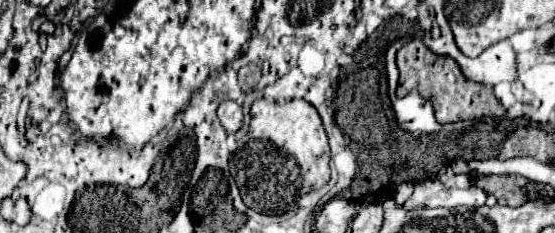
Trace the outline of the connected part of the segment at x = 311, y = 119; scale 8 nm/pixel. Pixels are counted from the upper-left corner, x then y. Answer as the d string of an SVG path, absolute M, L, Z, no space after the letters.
M256 99L250 115L250 131L238 141L238 151L230 159L230 171L240 187L242 201L266 215L294 211L304 193L330 181L330 147L322 119L314 105L304 99L292 99L284 105Z

